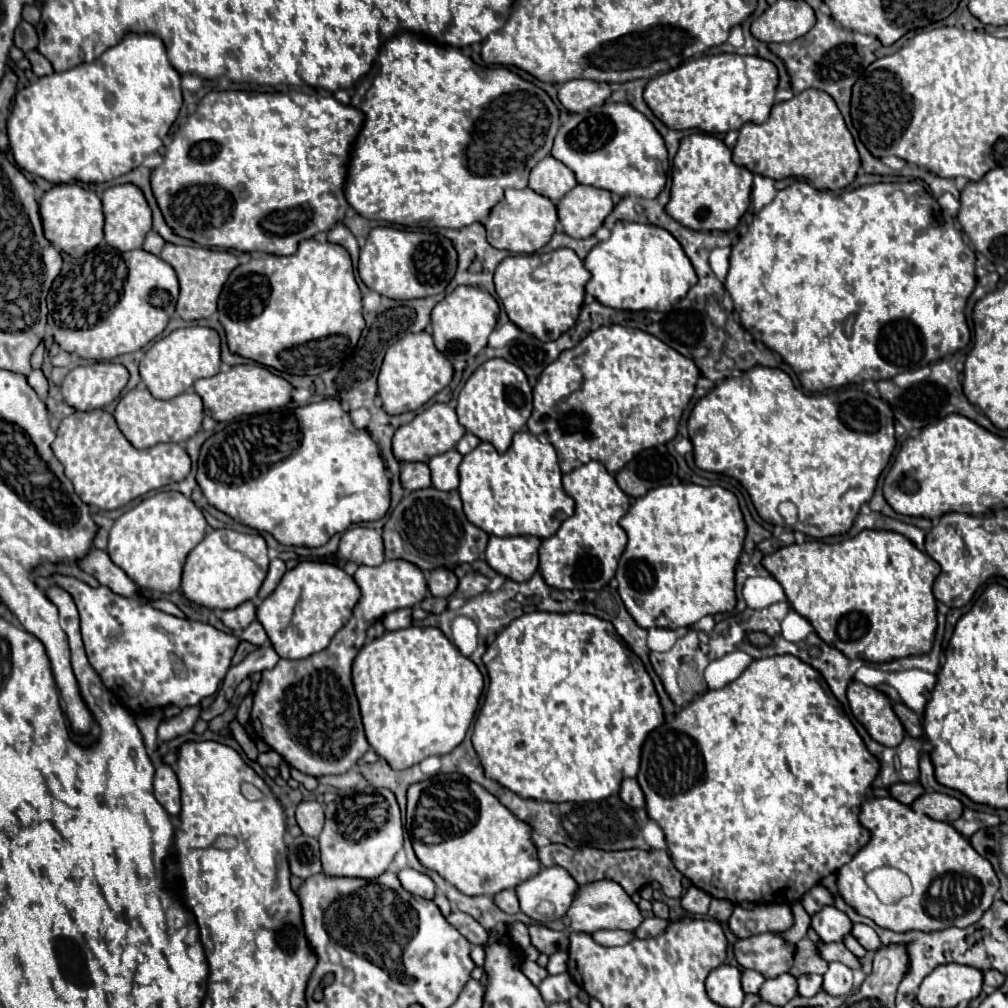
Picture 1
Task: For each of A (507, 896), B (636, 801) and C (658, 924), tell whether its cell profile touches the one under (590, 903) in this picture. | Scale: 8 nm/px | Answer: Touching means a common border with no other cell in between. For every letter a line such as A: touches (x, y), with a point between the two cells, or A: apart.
A: apart
B: apart
C: touches (640, 924)

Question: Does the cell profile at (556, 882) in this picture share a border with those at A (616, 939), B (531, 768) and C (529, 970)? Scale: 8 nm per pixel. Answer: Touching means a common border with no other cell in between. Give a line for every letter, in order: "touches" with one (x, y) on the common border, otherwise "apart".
A: apart
B: apart
C: apart

